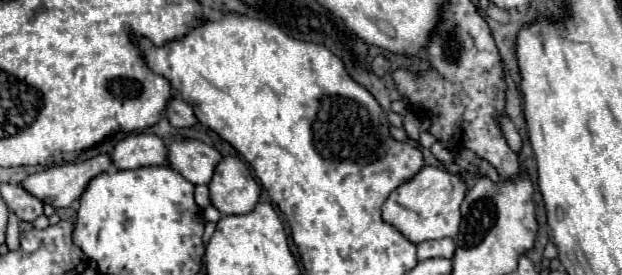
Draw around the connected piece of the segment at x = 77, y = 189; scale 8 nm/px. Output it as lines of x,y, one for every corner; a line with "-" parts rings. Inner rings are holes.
95,155
81,163
63,163
45,171
27,175
19,185
43,203
69,207
81,197
91,177
111,169
109,155

